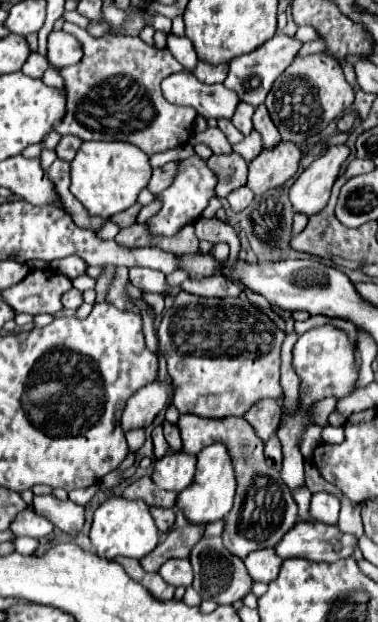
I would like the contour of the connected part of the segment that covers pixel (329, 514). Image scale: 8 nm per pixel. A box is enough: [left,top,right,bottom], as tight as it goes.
[310,493,340,525]

